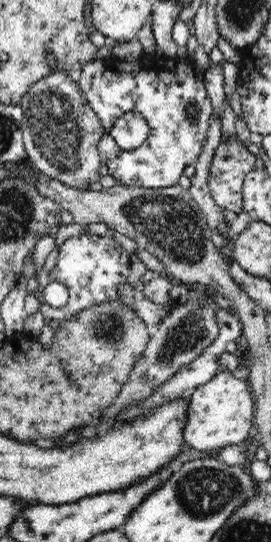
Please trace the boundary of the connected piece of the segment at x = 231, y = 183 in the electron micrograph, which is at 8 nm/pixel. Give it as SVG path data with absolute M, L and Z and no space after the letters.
M236 136L227 139L225 143L219 143L209 171L209 189L215 203L222 210L229 209L236 214L244 210L242 187L247 174L255 168L255 159L253 153L249 152L245 145L241 145Z

